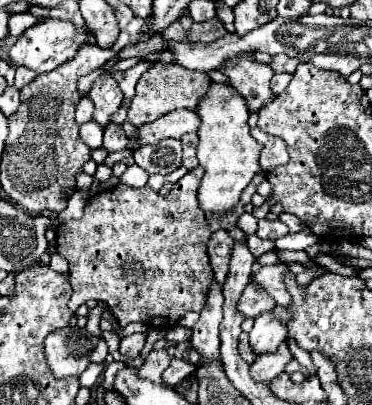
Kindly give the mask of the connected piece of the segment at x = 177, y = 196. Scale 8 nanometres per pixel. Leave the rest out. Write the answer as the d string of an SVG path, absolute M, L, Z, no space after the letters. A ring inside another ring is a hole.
M202 168L190 170L184 178L180 178L172 192L162 198L158 196L150 186L132 188L128 184L118 184L112 190L98 192L96 196L88 198L84 206L84 216L80 220L68 220L62 222L56 228L56 252L62 254L70 264L70 284L72 284L72 298L68 302L68 308L76 312L76 308L86 303L86 300L98 300L104 302L118 324L124 328L130 322L144 322L154 328L172 328L188 310L200 312L204 308L206 292L212 284L212 268L206 254L206 244L212 236L212 232L227 227L236 226L240 214L244 212L244 206L250 202L252 194L264 180L264 170L258 172L252 178L252 184L242 192L240 204L228 212L228 216L208 216L206 212L200 212L200 204L196 198L196 192L200 188L202 180ZM210 224L227 224L226 228L210 226Z

